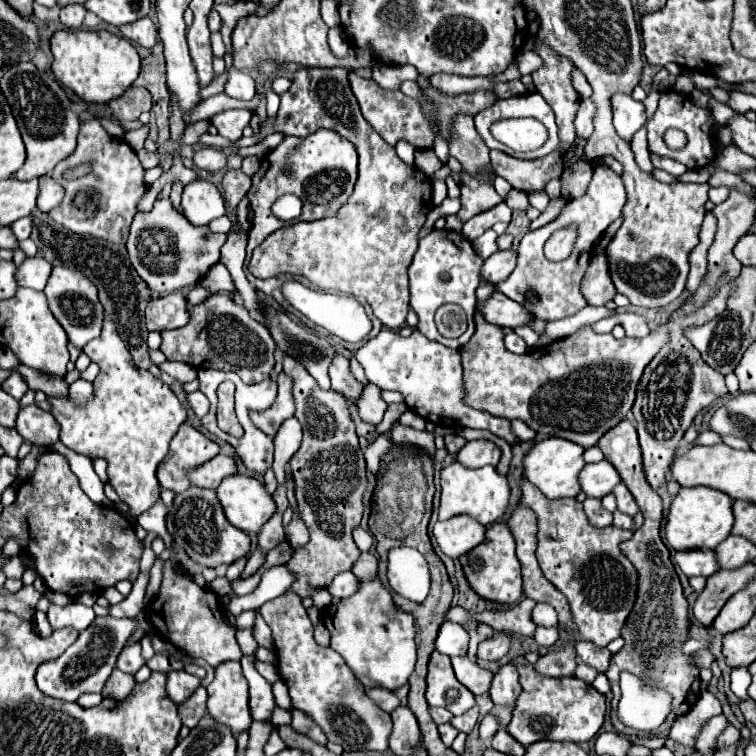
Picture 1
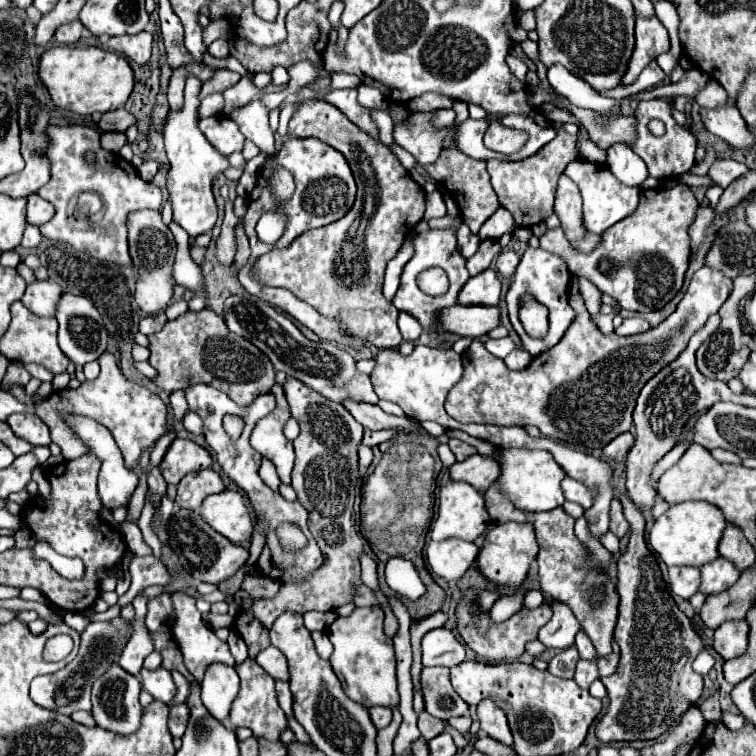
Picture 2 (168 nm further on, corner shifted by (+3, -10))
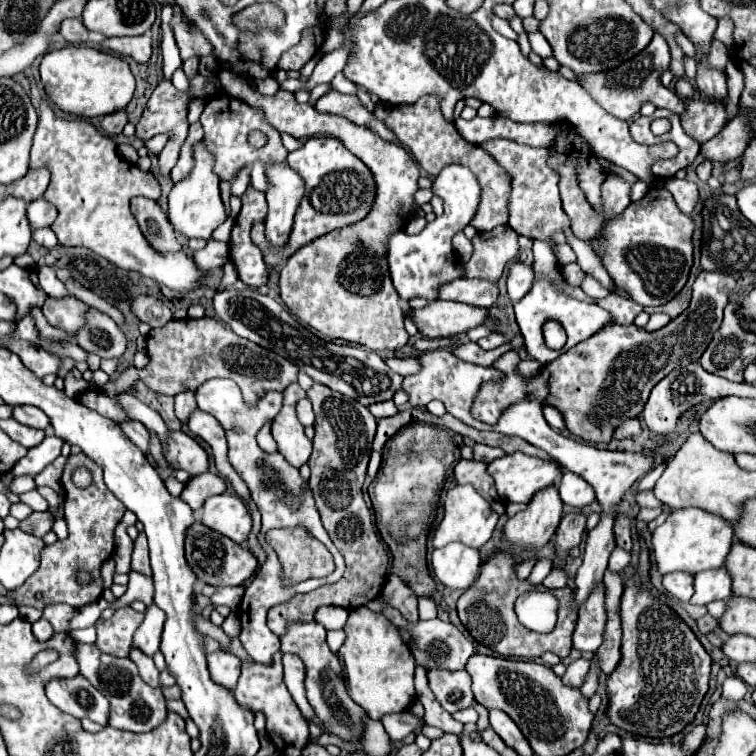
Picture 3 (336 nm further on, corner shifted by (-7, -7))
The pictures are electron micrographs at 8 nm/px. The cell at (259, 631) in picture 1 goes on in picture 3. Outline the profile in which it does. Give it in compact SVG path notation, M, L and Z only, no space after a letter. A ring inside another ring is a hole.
M283 654L283 668L285 668L285 684L287 684L295 704L299 706L299 710L303 712L303 716L307 720L313 720L315 724L319 724L313 708L307 704L307 698L305 698L305 688L303 688L305 668L303 668L303 662L295 654Z

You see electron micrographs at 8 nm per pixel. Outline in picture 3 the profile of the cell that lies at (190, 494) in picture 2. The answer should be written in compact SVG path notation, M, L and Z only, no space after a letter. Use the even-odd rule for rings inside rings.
M203 472L199 476L193 476L187 484L185 484L185 490L181 494L181 498L193 508L193 510L199 510L205 500L209 496L215 496L215 494L223 494L225 492L225 480L217 474L211 474L211 472Z

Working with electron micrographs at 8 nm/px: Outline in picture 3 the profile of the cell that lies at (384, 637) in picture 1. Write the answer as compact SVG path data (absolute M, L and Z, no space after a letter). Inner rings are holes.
M355 608L343 626L347 638L341 646L338 657L341 659L349 696L365 708L369 718L379 720L391 712L403 712L415 702L413 668L415 658L411 650L403 644L397 626L393 626L381 612L369 608Z

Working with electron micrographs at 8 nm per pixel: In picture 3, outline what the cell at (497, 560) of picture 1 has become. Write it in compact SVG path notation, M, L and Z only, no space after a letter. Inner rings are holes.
M545 488L523 512L507 520L503 528L505 540L515 548L535 554L551 540L561 516L563 502L559 500L557 488Z

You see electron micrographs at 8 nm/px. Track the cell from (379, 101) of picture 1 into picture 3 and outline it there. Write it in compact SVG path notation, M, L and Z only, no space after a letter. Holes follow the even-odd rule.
M329 90L325 96L321 96L315 104L319 112L329 112L329 114L339 114L349 118L355 124L369 124L373 120L373 114L359 102L357 96L341 94L337 90Z

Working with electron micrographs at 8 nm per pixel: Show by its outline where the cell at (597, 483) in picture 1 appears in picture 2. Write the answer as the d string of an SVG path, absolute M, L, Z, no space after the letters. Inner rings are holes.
M565 477L561 481L561 487L563 487L563 495L567 501L573 501L573 503L579 503L583 509L589 509L593 503L591 499L591 491L587 491L587 487L581 483L581 481L575 481L571 477Z

